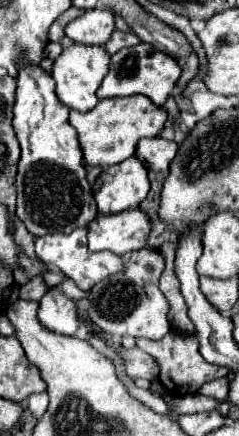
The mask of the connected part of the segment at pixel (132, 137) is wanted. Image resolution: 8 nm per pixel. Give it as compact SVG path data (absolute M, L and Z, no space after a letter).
M135 94L125 98L107 98L89 112L71 110L69 122L79 134L79 144L83 150L83 160L89 166L113 166L135 154L137 142L141 138L157 138L167 122L167 110L163 106L151 104L149 98Z

